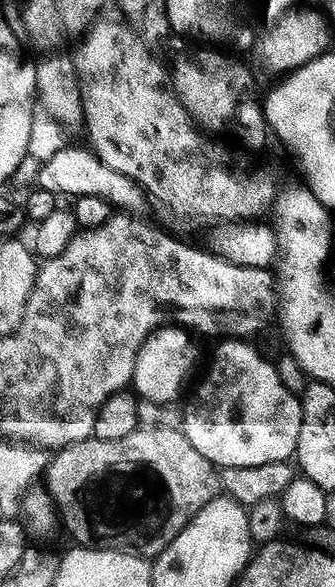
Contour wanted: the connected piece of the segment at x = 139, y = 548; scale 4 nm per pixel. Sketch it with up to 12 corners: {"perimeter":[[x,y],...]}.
{"perimeter":[[181,427],[72,442],[44,487],[75,545],[153,558],[220,492]]}

